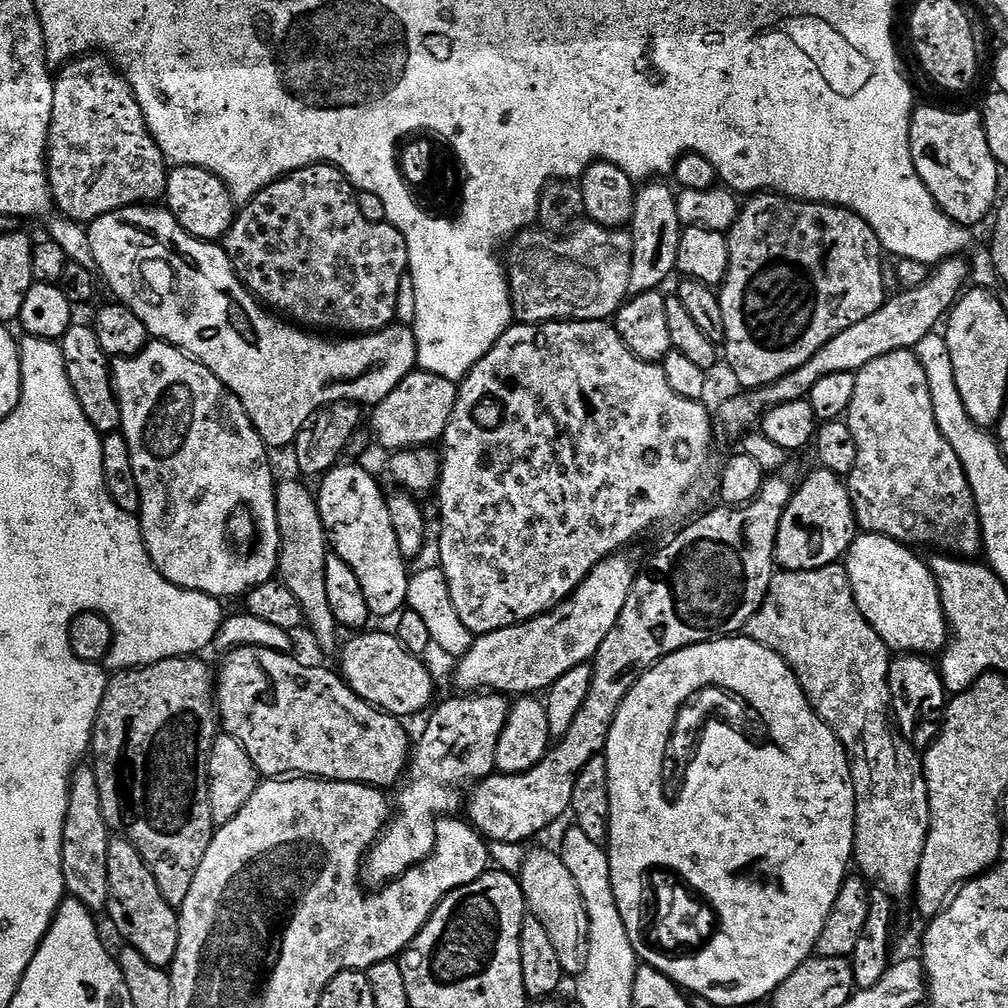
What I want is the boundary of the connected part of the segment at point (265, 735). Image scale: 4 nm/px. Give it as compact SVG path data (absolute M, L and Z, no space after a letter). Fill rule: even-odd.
M234 648L220 664L214 676L214 699L218 705L218 720L244 747L261 777L311 776L322 780L341 780L367 784L381 790L399 781L410 763L410 740L401 721L390 712L381 712L361 700L335 671L311 668L295 660L288 652L265 648Z

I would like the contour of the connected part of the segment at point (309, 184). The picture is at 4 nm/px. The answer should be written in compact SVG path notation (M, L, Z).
M311 164L308 168L299 168L296 172L289 172L288 175L280 177L273 184L262 189L254 199L247 201L241 208L244 209L237 214L232 229L227 229L228 237L222 240L222 247L228 253L232 269L236 271L236 277L239 278L240 283L261 305L267 306L269 309L281 308L285 312L283 315L289 321L295 322L305 329L324 330L320 328L329 328L332 331L329 333L332 334L381 332L395 321L392 319L395 318L396 307L400 304L400 283L405 283L408 271L407 242L404 241L403 234L394 225L387 222L375 224L362 216L357 193L348 177L339 168L334 168L330 164Z

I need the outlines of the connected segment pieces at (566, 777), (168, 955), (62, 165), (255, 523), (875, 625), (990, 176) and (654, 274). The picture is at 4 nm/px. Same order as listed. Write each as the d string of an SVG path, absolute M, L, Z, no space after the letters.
M596 724L596 728L574 728L570 725L567 729L572 731L572 740L568 740L564 756L556 756L556 760L552 760L552 776L548 776L548 768L531 768L520 776L493 774L476 784L470 817L470 824L476 832L492 842L523 845L524 840L538 835L564 811L567 813L571 809L572 792L578 783L572 778L572 772L580 776L589 767L590 763L584 756L588 756L588 748L600 740L604 724Z
M118 836L109 841L107 854L108 898L105 915L112 922L119 936L129 947L142 954L144 960L154 967L167 969L177 950L178 921L177 911L162 898L162 894L134 845Z
M85 54L63 65L61 72L64 73L55 77L46 159L48 187L55 207L60 207L69 220L91 222L119 208L159 201L167 190L169 173L162 150L148 132L148 124L128 84L128 77L104 54Z
M173 344L168 345L168 360L164 360L164 356L160 356L160 360L148 360L148 356L144 356L140 364L128 364L128 368L140 368L140 372L120 372L120 392L116 395L124 396L124 408L120 411L120 428L125 442L128 443L130 476L133 481L136 479L134 488L138 493L141 538L153 567L171 584L217 598L240 596L243 592L245 595L251 593L253 588L269 583L277 575L280 560L279 516L276 513L277 485L274 482L272 484L272 468L264 461L266 445L260 439L260 434L253 426L248 413L240 407L236 397L209 368L202 366Z
M876 532L857 535L846 553L848 581L858 610L889 650L896 654L936 654L948 643L950 629L947 620L944 619L940 591L932 577L931 569L915 554L917 555L909 545L900 544L889 536L880 536Z
M917 107L912 113L912 125L910 126L910 154L918 170L918 178L922 178L934 202L956 224L965 226L980 224L987 218L988 211L992 207L993 209L997 207L996 191L1000 188L1002 169L996 163L994 154L990 154L990 142L986 142L984 118L979 111L951 112L948 108Z
M648 182L636 193L630 233L633 238L633 270L631 291L639 294L661 287L668 264L673 263L678 250L682 225L676 209L677 193L671 192L664 182Z

